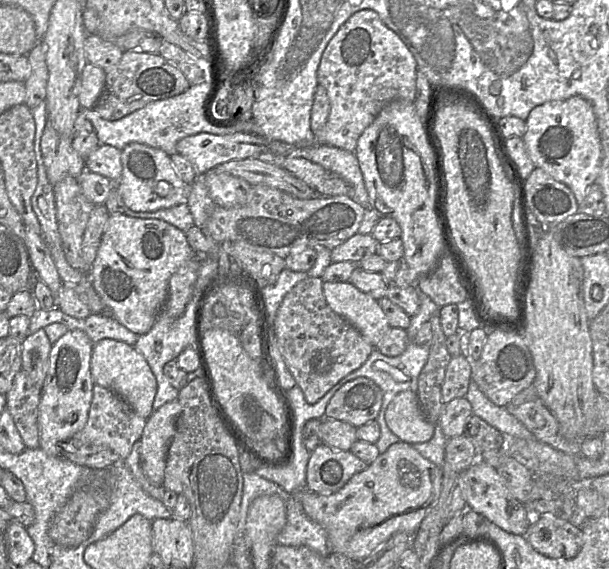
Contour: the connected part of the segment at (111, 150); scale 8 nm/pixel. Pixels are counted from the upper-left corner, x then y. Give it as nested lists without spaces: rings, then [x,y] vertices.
[[[99,144],[85,158],[86,169],[117,182],[122,174],[121,150],[106,144]]]

